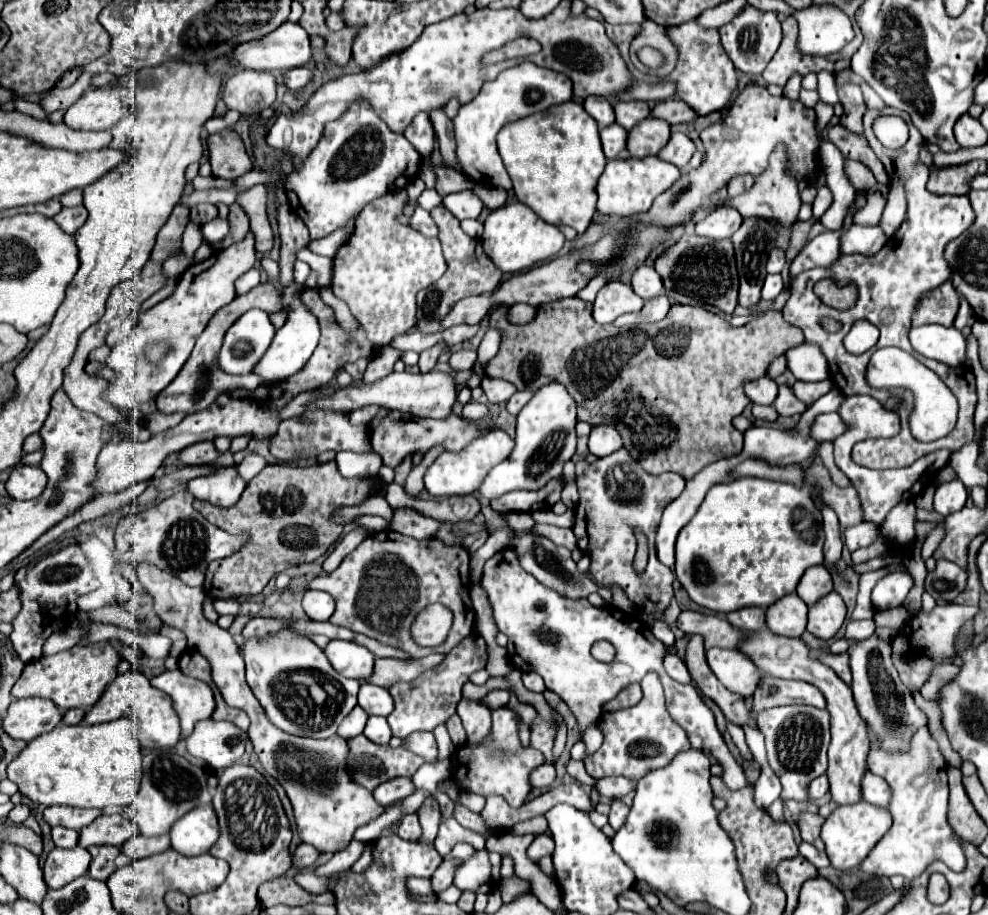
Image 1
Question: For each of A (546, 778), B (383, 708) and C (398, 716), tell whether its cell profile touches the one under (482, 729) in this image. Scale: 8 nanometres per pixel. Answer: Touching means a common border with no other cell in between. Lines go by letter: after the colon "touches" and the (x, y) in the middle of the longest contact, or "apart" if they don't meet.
A: apart
B: apart
C: touches (456, 705)

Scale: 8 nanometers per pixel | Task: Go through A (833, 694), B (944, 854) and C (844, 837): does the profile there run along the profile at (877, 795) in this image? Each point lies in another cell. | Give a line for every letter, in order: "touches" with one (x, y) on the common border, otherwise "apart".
A: touches (860, 785)
B: touches (886, 782)
C: touches (873, 804)

